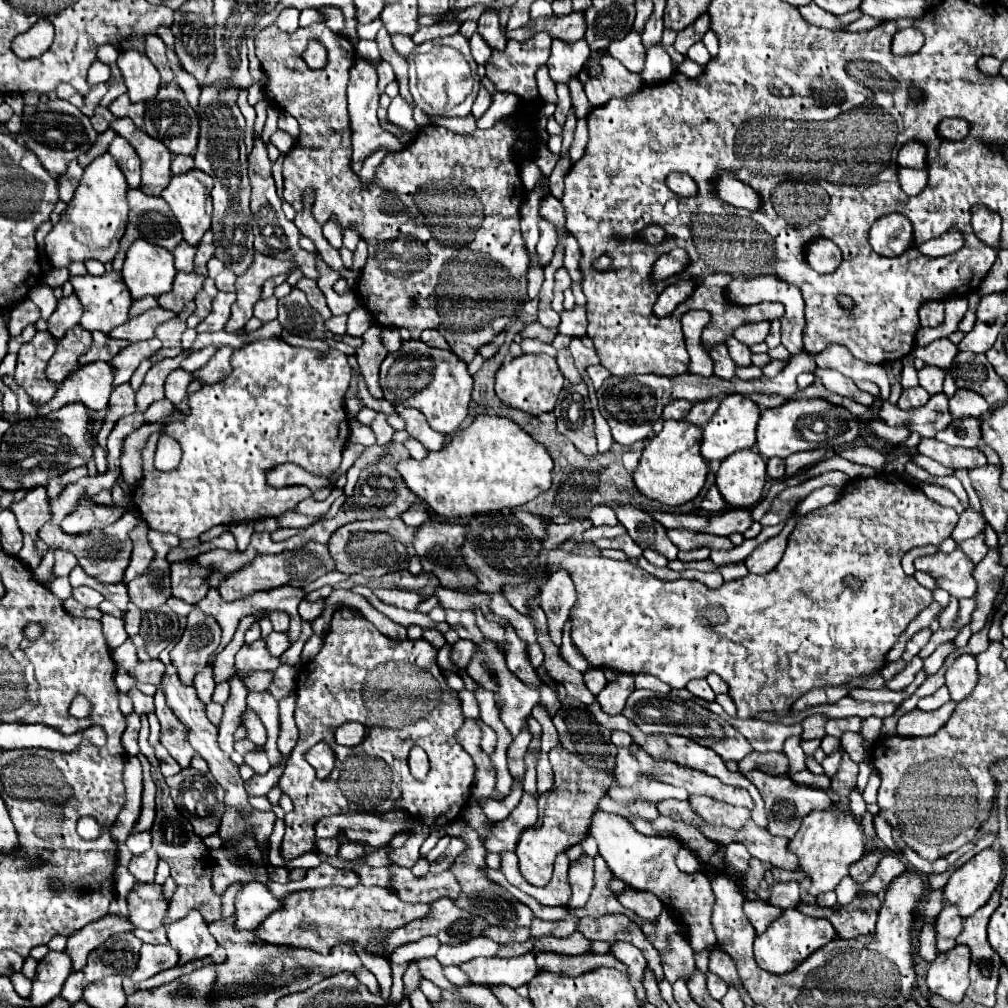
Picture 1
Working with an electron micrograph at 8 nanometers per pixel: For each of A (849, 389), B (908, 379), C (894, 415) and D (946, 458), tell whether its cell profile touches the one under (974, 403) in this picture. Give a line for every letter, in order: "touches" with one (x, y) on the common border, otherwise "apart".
A: apart
B: apart
C: touches (949, 409)
D: apart

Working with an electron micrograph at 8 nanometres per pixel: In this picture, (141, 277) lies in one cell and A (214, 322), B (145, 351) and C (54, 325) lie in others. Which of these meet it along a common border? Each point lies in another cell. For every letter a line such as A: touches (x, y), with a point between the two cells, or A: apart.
A: apart
B: apart
C: apart

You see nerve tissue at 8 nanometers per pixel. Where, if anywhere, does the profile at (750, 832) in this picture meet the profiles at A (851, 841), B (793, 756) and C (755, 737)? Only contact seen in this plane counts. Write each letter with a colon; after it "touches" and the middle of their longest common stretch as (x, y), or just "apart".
A: touches (793, 854)
B: apart
C: apart

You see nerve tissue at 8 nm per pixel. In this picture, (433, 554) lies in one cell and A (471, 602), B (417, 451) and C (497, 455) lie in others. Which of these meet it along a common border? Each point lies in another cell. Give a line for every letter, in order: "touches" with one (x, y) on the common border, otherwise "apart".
A: touches (457, 589)
B: apart
C: touches (445, 520)

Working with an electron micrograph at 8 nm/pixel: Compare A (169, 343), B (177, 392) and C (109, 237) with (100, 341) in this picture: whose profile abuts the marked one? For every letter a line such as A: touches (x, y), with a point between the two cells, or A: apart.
A: apart
B: apart
C: apart

